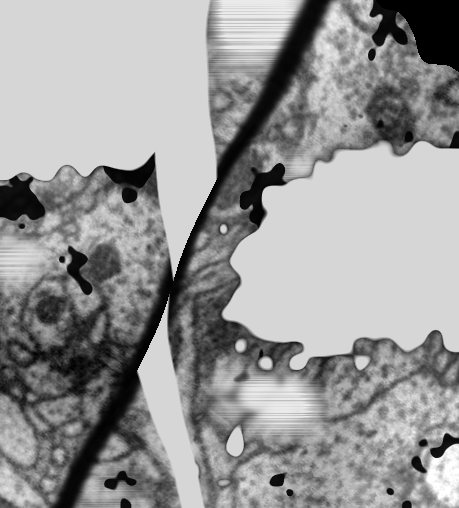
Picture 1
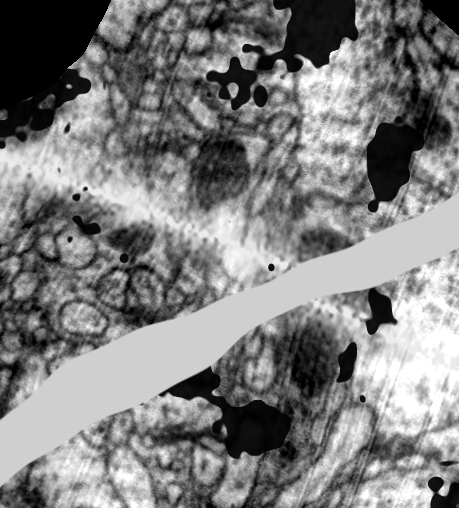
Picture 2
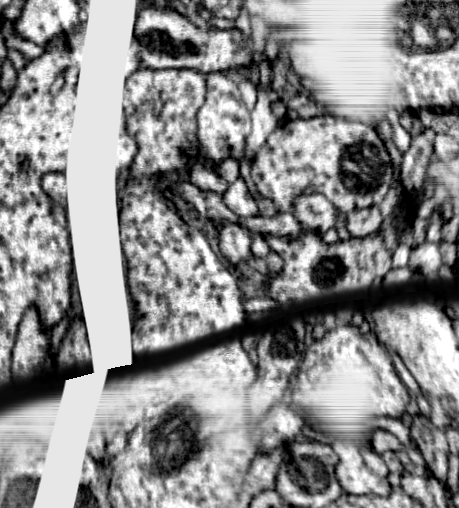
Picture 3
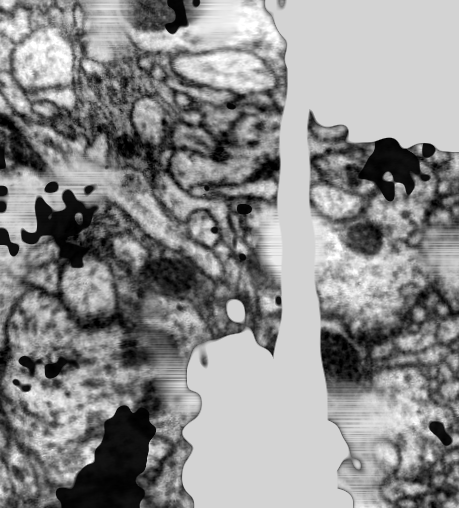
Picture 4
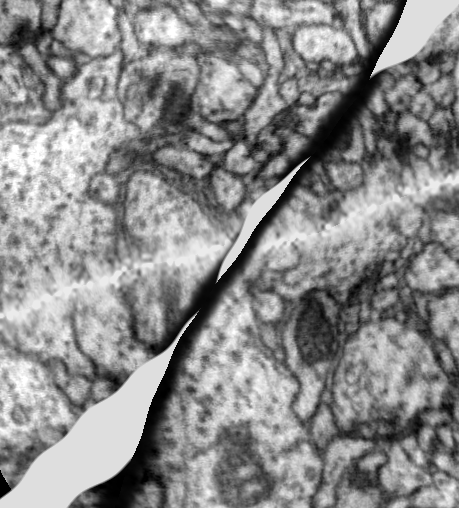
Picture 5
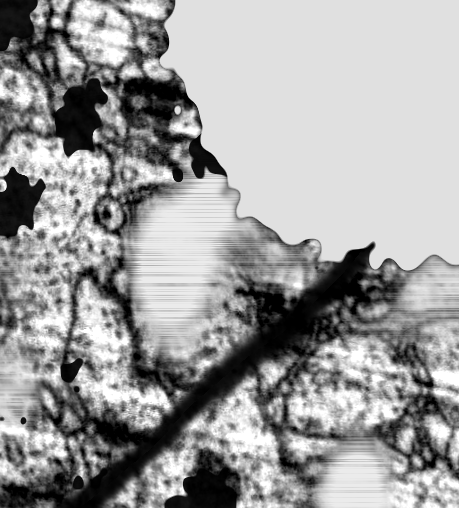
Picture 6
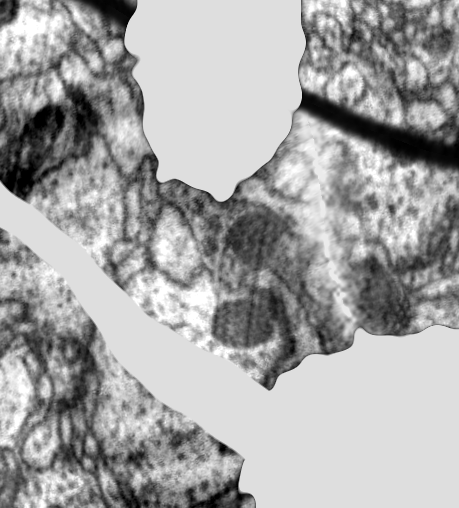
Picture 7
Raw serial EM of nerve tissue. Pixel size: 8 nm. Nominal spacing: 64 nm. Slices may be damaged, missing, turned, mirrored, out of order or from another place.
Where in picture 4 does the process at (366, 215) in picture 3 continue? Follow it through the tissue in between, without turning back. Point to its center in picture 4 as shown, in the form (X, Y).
(335, 204)

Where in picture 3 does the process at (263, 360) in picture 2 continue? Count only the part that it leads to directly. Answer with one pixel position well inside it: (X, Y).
(239, 200)

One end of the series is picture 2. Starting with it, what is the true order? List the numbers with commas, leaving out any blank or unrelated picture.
2, 7, 4, 1, 6, 5, 3

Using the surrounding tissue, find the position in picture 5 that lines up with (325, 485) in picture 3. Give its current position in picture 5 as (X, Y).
(375, 487)

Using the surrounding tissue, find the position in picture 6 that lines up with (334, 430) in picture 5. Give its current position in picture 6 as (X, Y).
(288, 425)

